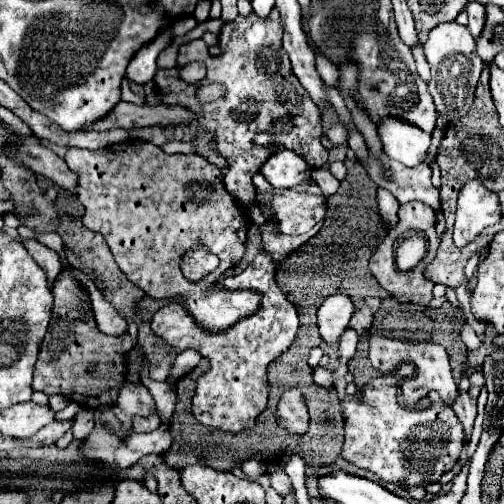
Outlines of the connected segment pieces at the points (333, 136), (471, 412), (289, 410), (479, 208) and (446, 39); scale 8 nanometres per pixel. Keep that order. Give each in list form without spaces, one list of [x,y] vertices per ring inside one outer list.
[[[338,122],[338,126],[332,126],[332,128],[328,130],[328,140],[330,140],[334,146],[346,144],[346,140],[348,140],[348,134],[346,134],[346,130],[344,130],[342,122]]]
[[[460,394],[456,404],[454,404],[454,412],[460,420],[460,424],[464,426],[464,438],[468,440],[474,428],[474,420],[476,420],[476,400],[470,398],[468,394]]]
[[[298,390],[284,392],[284,396],[280,398],[276,416],[278,416],[278,422],[282,426],[286,426],[290,432],[304,434],[306,428],[308,428],[306,404],[304,404],[304,398],[302,398],[302,394]]]
[[[466,182],[458,196],[456,224],[453,241],[457,247],[464,247],[474,240],[486,227],[500,222],[500,202],[494,192],[490,192],[480,182]]]
[[[458,22],[436,26],[430,32],[428,42],[424,44],[424,54],[432,70],[432,78],[428,82],[430,94],[440,114],[446,118],[446,122],[466,116],[468,108],[472,108],[476,85],[484,68],[484,62],[478,56],[476,40],[468,32],[468,26],[462,26]]]

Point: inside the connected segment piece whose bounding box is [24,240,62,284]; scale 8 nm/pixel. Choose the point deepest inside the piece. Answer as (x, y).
(47, 259)

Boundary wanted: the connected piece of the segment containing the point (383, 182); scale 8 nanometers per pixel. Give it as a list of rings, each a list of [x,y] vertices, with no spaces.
[[[384,156],[384,158],[368,158],[366,170],[372,182],[388,190],[400,204],[422,200],[432,208],[440,208],[440,196],[430,182],[432,170],[428,168],[428,164],[408,168]]]

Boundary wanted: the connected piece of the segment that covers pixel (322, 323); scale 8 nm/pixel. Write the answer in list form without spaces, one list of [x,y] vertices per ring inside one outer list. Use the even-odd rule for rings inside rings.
[[[336,292],[332,296],[328,296],[322,306],[318,308],[318,332],[320,338],[330,344],[336,346],[342,332],[346,330],[350,318],[354,314],[354,306],[350,302],[350,298],[344,292]]]

